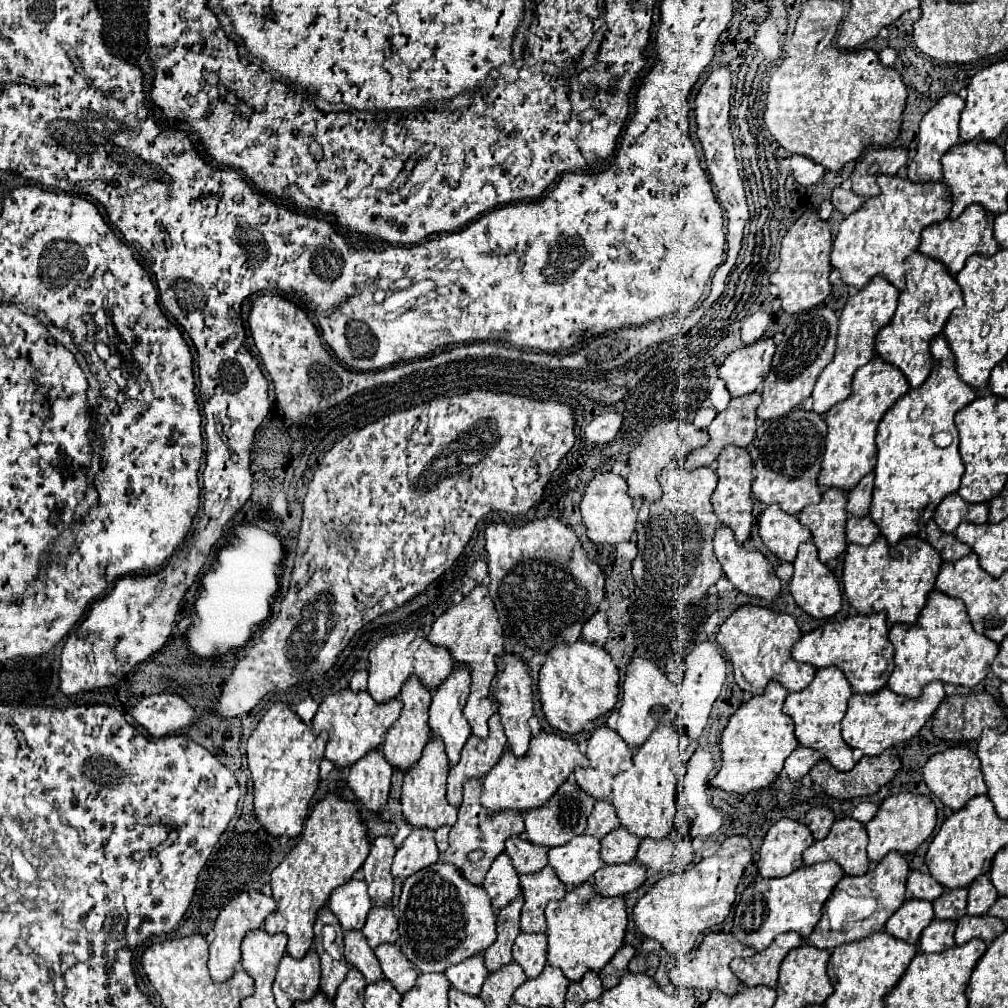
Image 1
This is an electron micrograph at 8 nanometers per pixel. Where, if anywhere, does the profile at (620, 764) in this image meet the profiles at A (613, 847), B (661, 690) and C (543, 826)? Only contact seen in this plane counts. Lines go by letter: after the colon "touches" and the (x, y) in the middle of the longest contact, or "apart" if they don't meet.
A: apart
B: touches (624, 742)
C: touches (582, 789)

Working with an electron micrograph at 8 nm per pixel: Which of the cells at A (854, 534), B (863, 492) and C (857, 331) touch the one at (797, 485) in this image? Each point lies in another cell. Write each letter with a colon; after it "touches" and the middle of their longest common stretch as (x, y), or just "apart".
A: apart
B: apart
C: touches (818, 413)

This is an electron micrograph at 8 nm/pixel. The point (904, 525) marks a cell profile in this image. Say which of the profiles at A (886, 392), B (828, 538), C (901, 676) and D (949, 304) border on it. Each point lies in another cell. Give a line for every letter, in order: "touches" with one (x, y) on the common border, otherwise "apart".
A: touches (877, 428)
B: apart
C: apart
D: touches (932, 363)

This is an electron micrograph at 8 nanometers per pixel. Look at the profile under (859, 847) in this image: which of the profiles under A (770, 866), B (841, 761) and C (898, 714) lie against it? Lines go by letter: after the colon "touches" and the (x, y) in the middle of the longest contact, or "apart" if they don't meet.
A: touches (803, 852)
B: apart
C: apart

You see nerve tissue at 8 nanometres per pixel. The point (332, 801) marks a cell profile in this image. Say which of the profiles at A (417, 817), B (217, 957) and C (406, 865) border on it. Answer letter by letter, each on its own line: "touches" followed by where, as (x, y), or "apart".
A: apart
B: touches (273, 912)
C: apart

